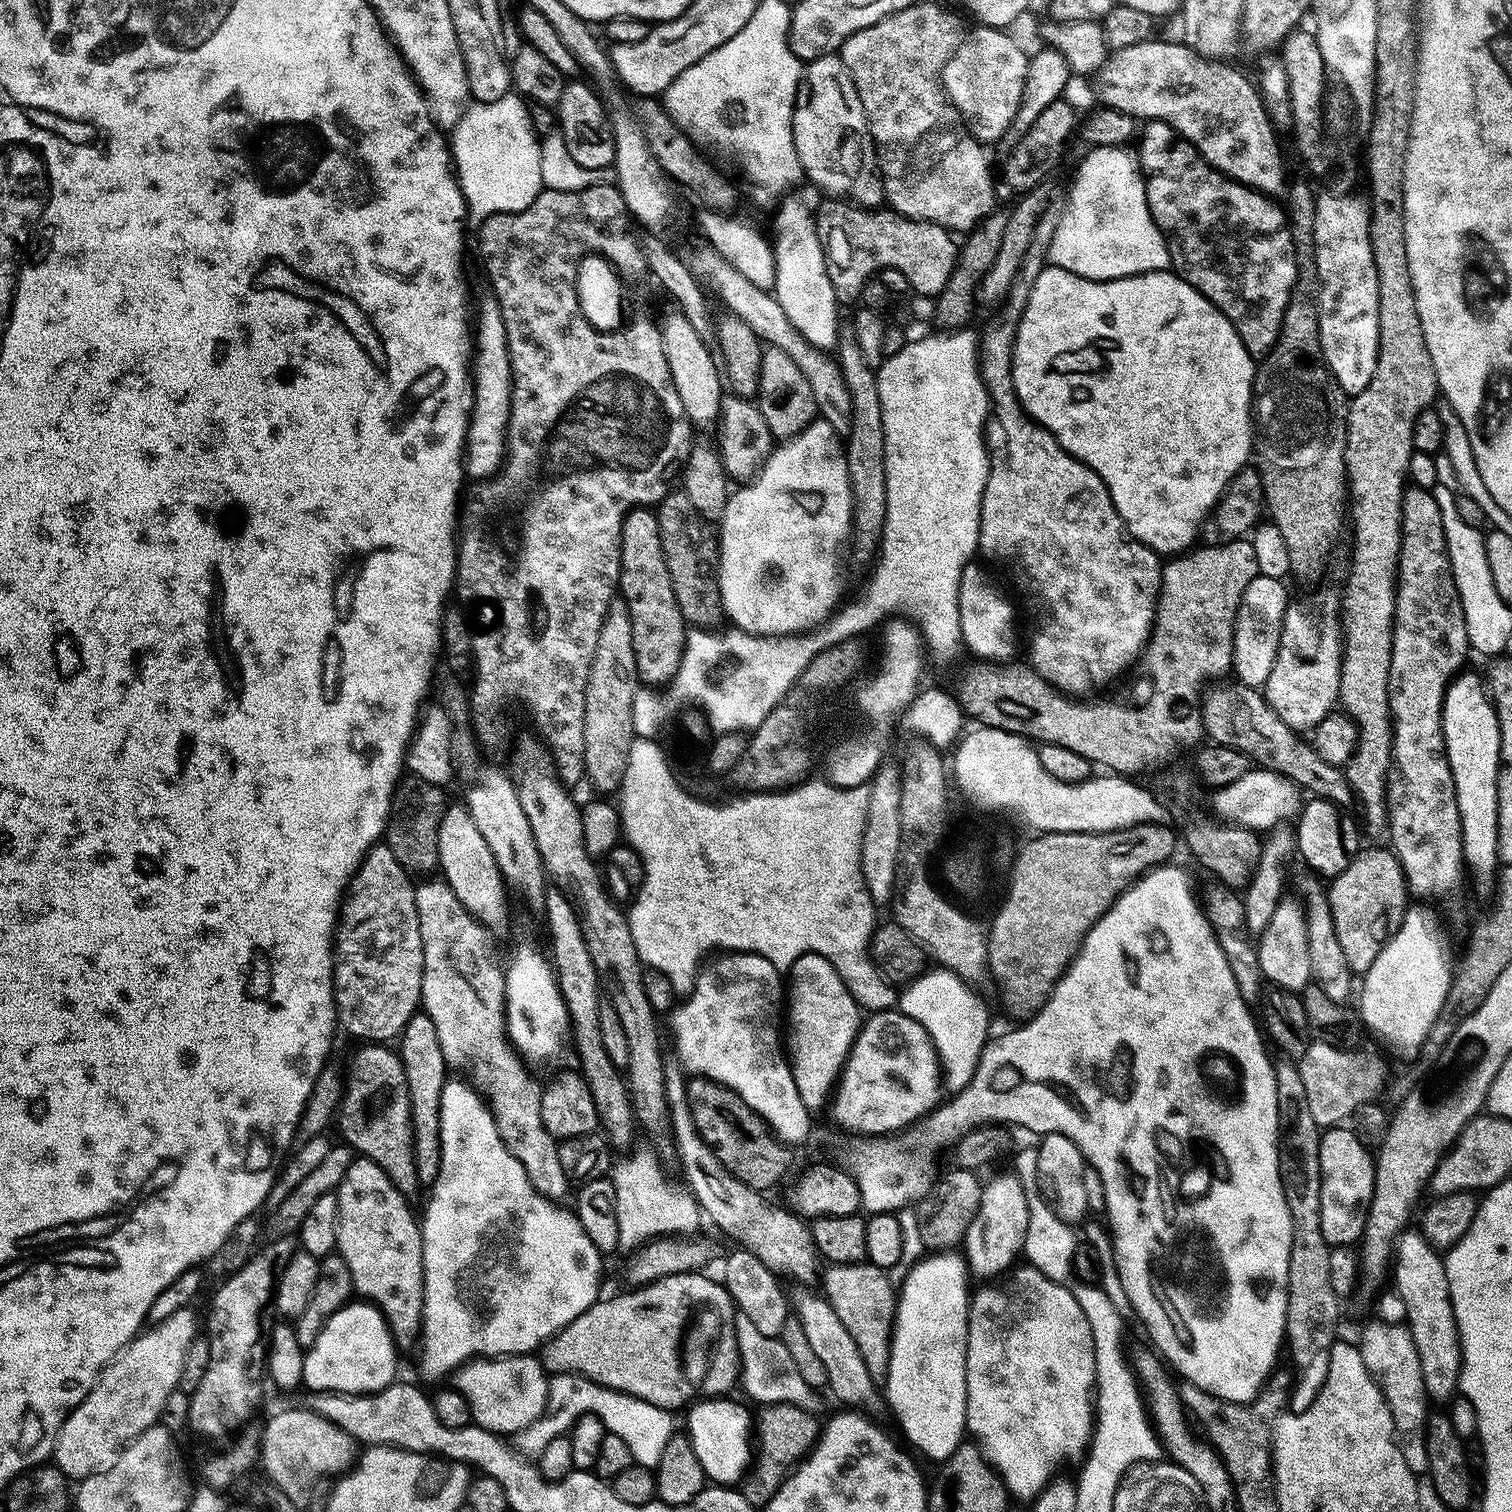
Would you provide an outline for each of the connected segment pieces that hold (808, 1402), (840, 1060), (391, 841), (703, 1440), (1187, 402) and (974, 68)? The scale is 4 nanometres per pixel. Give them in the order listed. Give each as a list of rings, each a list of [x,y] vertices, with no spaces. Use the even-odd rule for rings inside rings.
[[[737,1315],[734,1327],[740,1351],[740,1384],[756,1406],[789,1404],[807,1412],[816,1412],[819,1409],[821,1393],[803,1381],[783,1339],[766,1338],[766,1334],[760,1333],[754,1327],[754,1322],[750,1322],[750,1318],[742,1315]]]
[[[804,955],[788,974],[788,1019],[786,1044],[795,1084],[809,1110],[831,1101],[848,1056],[862,1027],[862,1009],[834,966],[821,955]]]
[[[411,774],[405,775],[396,785],[396,792],[392,796],[392,814],[388,817],[386,843],[390,850],[394,850],[394,858],[398,858],[398,862],[409,873],[435,873],[440,867],[438,838],[446,822],[444,807],[448,804],[444,794],[444,788],[422,782],[422,778]]]
[[[709,1398],[691,1405],[686,1435],[702,1462],[705,1477],[716,1486],[736,1486],[754,1463],[754,1416],[732,1398]]]
[[[1045,270],[1031,287],[1029,305],[1020,320],[1012,356],[1013,380],[1020,405],[1037,424],[1048,424],[1048,432],[1075,460],[1084,461],[1098,474],[1098,478],[1102,478],[1129,536],[1164,558],[1187,553],[1197,543],[1195,540],[1200,536],[1200,527],[1207,522],[1208,515],[1217,511],[1220,500],[1238,475],[1240,464],[1244,464],[1244,456],[1248,456],[1248,416],[1254,411],[1248,404],[1248,380],[1258,380],[1258,364],[1246,350],[1232,323],[1210,301],[1202,298],[1202,294],[1194,294],[1171,274],[1142,276],[1117,284],[1084,284],[1062,273]],[[1048,376],[1054,386],[1049,394]],[[1080,392],[1084,395],[1084,404],[1070,409],[1063,416],[1060,402],[1070,406],[1074,402],[1074,394]]]
[[[980,30],[969,35],[950,69],[952,98],[963,123],[989,146],[1002,142],[1018,126],[1034,67],[1023,43],[1015,35],[1008,35],[1012,34],[1004,30]]]

